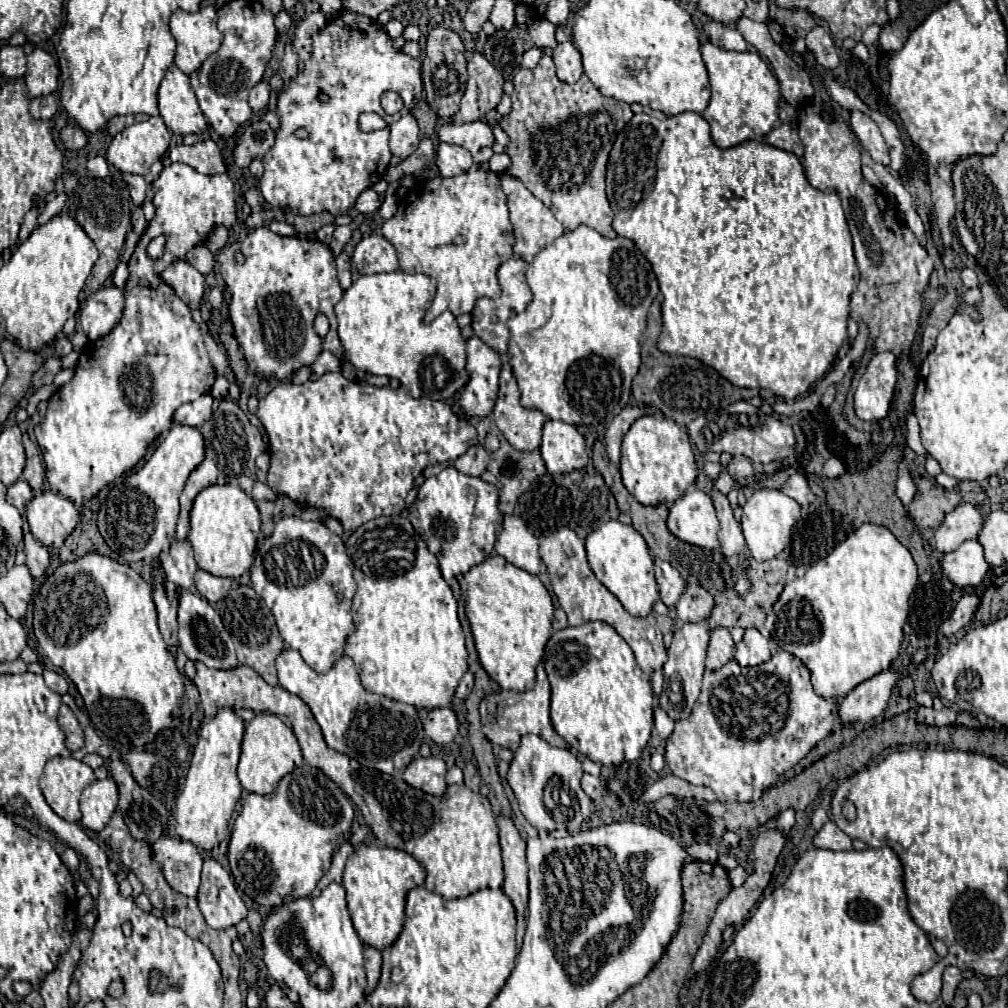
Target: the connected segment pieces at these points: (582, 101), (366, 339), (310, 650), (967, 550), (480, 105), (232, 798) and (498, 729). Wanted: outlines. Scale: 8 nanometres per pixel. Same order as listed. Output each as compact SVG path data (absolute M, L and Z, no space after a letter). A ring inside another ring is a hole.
M548 54L542 56L534 70L520 68L516 72L510 98L510 114L496 122L510 136L506 154L512 164L506 172L520 178L554 212L566 230L586 224L606 238L616 238L612 228L614 214L604 190L604 174L616 134L634 116L630 106L602 96L586 74L576 84L560 82Z
M402 270L390 274L372 274L360 276L336 304L338 316L338 334L346 350L348 360L364 372L380 374L400 380L410 392L418 392L418 398L426 396L434 400L448 400L452 396L442 396L444 386L454 378L458 370L458 392L468 382L466 370L466 340L460 334L460 328L424 324L424 312L430 308L436 294L436 280L428 274L406 274ZM434 358L434 368L438 370L438 360L446 362L450 376L438 378L434 370L434 386L426 388L424 368Z
M284 517L276 526L284 524L284 540L304 540L312 546L312 552L320 556L320 568L316 568L316 576L308 580L308 584L276 584L272 576L268 576L268 568L264 568L264 556L256 555L250 569L252 588L258 596L264 598L268 608L276 618L276 626L280 636L284 638L288 648L294 648L302 654L304 662L316 672L328 672L334 662L344 654L346 638L356 630L350 614L352 596L356 592L353 578L354 567L350 557L346 554L346 546L340 536L332 534L322 522L304 521L300 517ZM290 536L290 540L286 540Z
M966 540L958 550L950 552L942 560L944 576L960 588L978 586L988 572L988 562L984 560L982 544L974 540Z
M474 52L472 58L468 60L468 74L470 74L470 78L466 82L466 90L464 90L464 96L462 96L462 102L460 102L460 110L452 116L452 124L464 124L464 122L482 120L502 100L504 76L480 52Z
M222 708L210 722L202 726L186 774L184 790L176 798L176 834L182 840L190 840L196 848L202 848L206 852L214 850L214 846L218 846L226 838L230 816L242 794L242 786L236 776L242 738L244 720L232 708Z
M540 664L536 668L536 684L528 692L510 692L502 690L498 694L486 696L480 704L480 716L482 716L482 732L494 746L502 746L508 750L516 750L520 746L520 738L526 734L536 734L544 738L548 744L558 748L570 748L568 742L556 734L550 722L550 682L546 678L544 666Z

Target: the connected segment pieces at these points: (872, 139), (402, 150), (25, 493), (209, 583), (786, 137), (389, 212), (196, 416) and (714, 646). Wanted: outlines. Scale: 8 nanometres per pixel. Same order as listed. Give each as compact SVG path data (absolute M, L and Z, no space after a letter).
M852 112L850 114L850 126L852 126L854 134L858 136L862 148L872 156L872 160L880 162L888 168L890 166L888 146L880 134L880 128L874 124L874 120L862 112Z
M412 114L402 116L396 124L390 126L390 150L394 156L404 160L418 148L418 144L418 124Z
M18 480L16 484L8 486L8 502L16 506L18 510L24 510L24 506L32 500L32 488L28 482Z
M198 570L194 580L196 580L198 594L204 596L210 604L222 600L222 598L228 594L230 584L232 584L230 578L218 578L218 576L212 576L212 574L204 572L204 570Z
M778 124L764 140L776 148L794 152L798 158L802 158L804 154L804 146L798 138L798 128L794 124Z
M386 195L381 207L379 208L379 214L383 219L388 220L395 214L397 207L398 204L395 196Z
M204 394L204 396L200 396L194 402L182 404L176 410L174 420L180 422L180 424L186 424L186 426L200 428L210 416L212 416L212 396L210 394Z
M716 628L710 634L710 646L708 646L708 658L706 658L706 670L722 668L726 662L734 660L734 642L726 628Z

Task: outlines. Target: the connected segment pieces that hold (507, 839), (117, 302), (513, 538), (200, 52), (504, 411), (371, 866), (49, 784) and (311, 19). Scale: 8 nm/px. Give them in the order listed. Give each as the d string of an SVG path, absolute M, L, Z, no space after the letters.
M498 816L500 846L504 858L504 892L512 900L518 916L524 914L528 906L528 866L526 866L526 840L520 836L512 818Z
M116 286L100 288L88 296L84 308L80 310L80 326L90 340L106 336L124 310L124 292Z
M504 516L502 532L496 542L496 552L504 556L510 564L530 574L544 572L544 564L538 556L538 538L516 516Z
M206 6L190 14L176 10L170 18L170 32L176 40L174 64L192 74L200 64L214 54L222 44L222 34L216 28L216 8Z
M508 364L500 372L500 390L492 414L498 430L512 444L512 448L520 452L532 452L540 446L546 416L540 410L528 410L520 406L516 378Z
M362 844L354 850L354 854L346 860L344 888L354 930L364 944L372 944L372 948L376 950L384 950L394 944L396 936L402 932L406 918L406 894L412 888L422 886L424 878L424 868L408 852L374 844Z
M56 756L48 760L42 776L40 790L48 806L68 822L79 822L81 811L78 800L82 790L96 780L90 766L76 758Z
M318 10L318 12L312 12L308 18L304 18L304 20L295 27L291 38L300 59L298 71L304 68L304 62L310 58L314 34L316 34L320 28L324 28L324 26L326 26L326 18L324 18L324 14Z

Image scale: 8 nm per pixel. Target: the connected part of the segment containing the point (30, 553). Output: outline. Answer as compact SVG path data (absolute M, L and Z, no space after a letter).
M24 530L24 552L26 552L26 566L30 568L34 578L42 578L50 566L50 552L46 546L34 540L30 530Z

